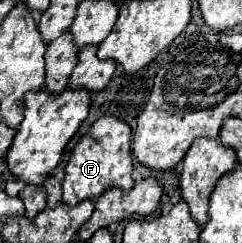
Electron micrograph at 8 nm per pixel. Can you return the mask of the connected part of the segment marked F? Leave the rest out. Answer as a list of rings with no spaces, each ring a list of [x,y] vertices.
[[[101,116],[95,120],[85,136],[79,138],[65,166],[63,202],[75,206],[83,198],[97,198],[105,188],[119,186],[133,188],[133,152],[131,152],[131,126],[115,116]]]

